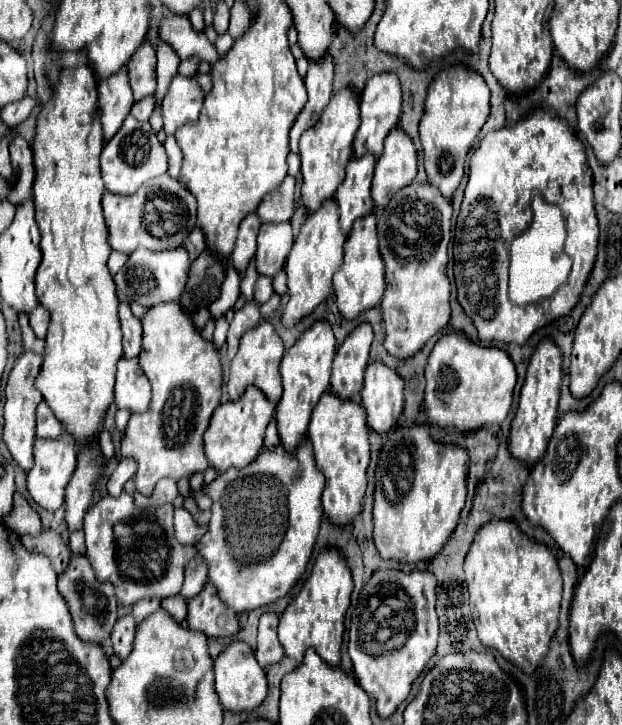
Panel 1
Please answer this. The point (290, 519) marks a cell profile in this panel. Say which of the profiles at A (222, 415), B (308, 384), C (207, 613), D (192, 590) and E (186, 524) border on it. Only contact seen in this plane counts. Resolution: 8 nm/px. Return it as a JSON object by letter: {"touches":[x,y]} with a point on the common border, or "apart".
{"A":{"touches":[244,466]},"B":{"touches":[295,447]},"C":{"touches":[220,600]},"D":{"touches":[204,567]},"E":{"touches":[202,536]}}

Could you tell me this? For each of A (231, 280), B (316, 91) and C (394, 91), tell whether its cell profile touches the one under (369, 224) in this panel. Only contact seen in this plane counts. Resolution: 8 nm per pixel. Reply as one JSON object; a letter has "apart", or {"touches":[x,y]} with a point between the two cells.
{"A":"apart","B":"apart","C":"apart"}

